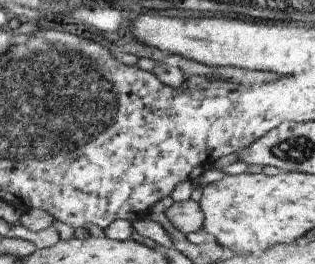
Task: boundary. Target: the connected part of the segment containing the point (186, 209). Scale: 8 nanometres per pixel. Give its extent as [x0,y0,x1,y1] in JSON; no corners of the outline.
[167,200,206,233]

